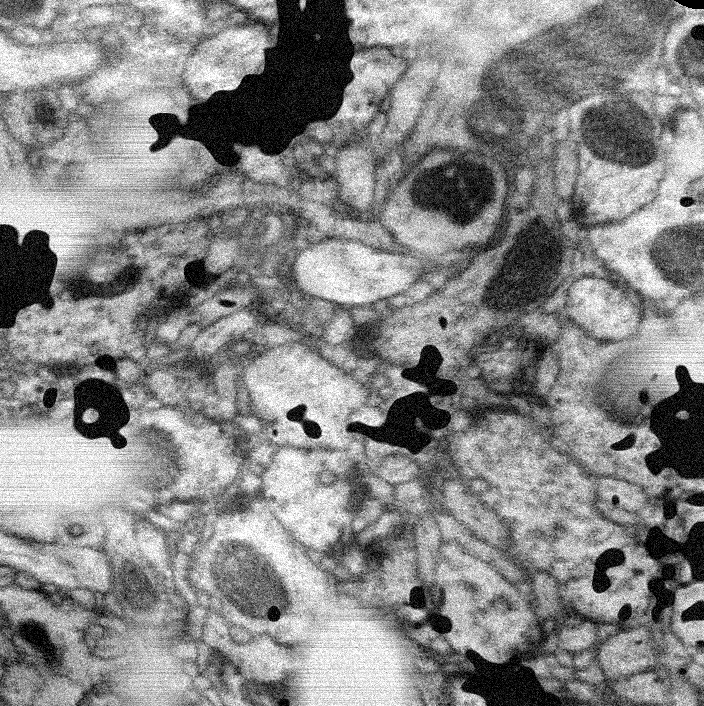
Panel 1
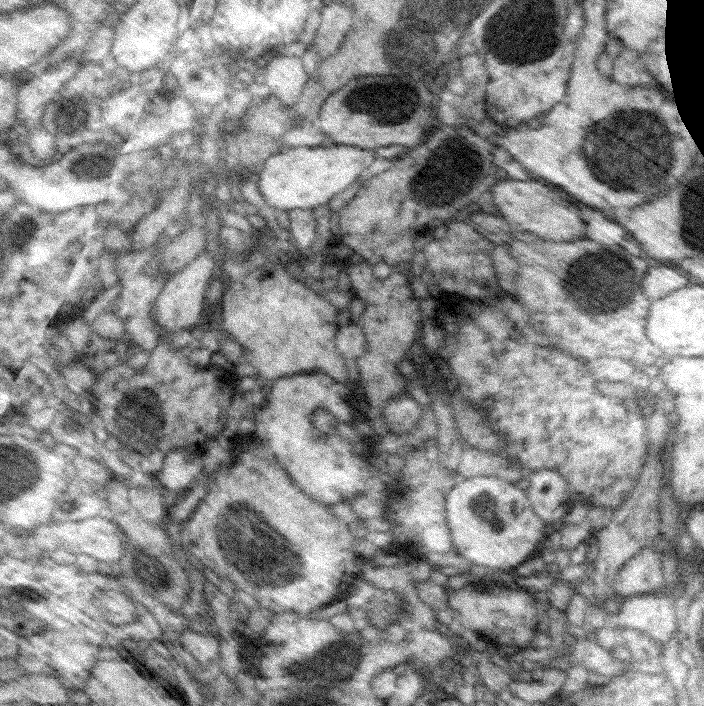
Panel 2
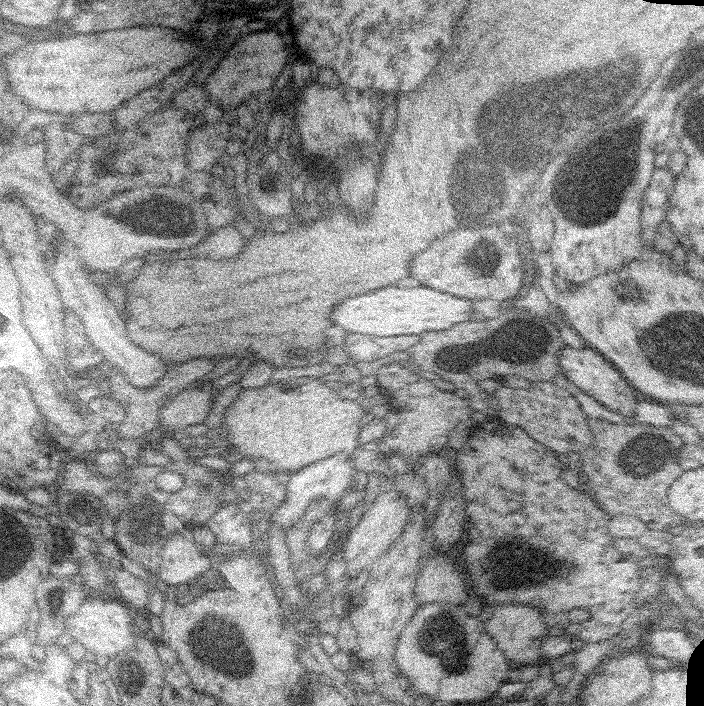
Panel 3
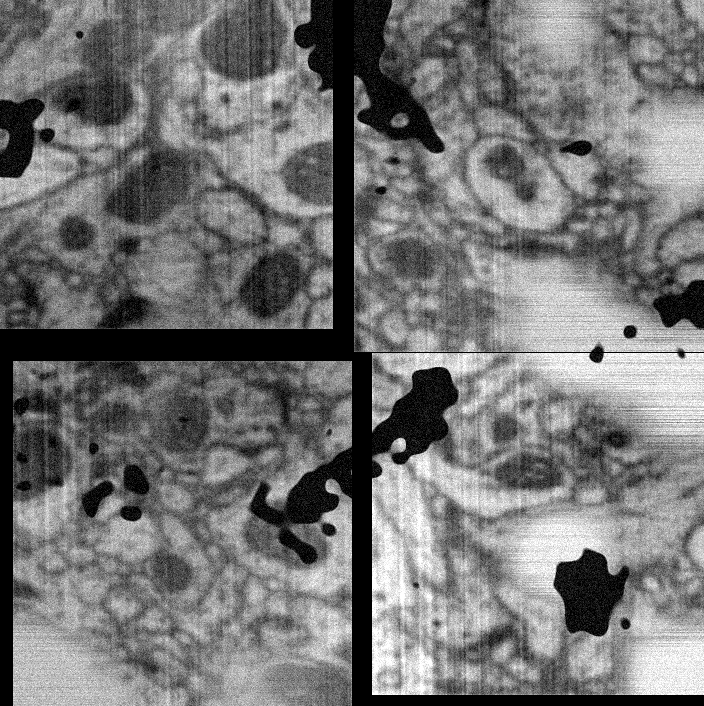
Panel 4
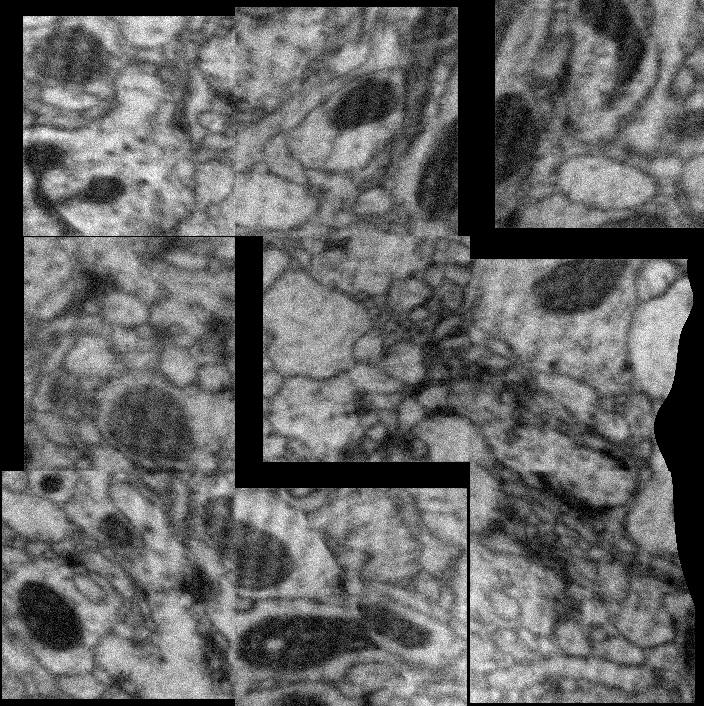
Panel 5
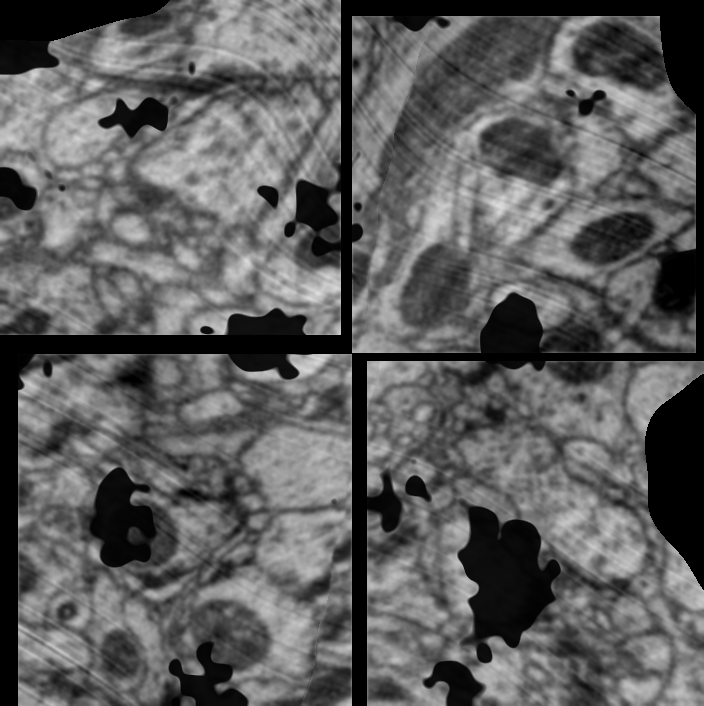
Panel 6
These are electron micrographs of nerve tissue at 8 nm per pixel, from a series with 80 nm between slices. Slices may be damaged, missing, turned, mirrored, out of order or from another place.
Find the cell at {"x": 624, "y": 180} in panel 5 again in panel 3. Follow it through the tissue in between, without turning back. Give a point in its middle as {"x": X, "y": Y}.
{"x": 600, "y": 378}

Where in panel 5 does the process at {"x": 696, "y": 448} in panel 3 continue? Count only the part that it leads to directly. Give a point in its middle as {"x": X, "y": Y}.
{"x": 655, "y": 277}

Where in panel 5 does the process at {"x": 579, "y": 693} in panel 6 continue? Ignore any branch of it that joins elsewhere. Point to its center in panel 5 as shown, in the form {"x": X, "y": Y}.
{"x": 539, "y": 581}

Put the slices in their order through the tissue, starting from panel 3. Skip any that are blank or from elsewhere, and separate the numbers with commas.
3, 4, 2, 1, 6, 5

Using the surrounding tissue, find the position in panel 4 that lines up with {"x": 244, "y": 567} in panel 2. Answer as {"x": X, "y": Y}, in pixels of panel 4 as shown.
{"x": 273, "y": 551}

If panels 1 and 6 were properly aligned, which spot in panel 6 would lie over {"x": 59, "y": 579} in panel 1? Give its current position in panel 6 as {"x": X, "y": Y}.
{"x": 48, "y": 666}

